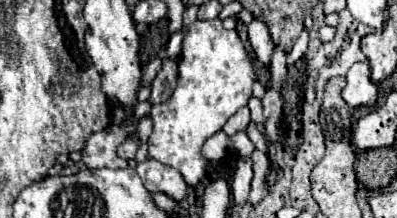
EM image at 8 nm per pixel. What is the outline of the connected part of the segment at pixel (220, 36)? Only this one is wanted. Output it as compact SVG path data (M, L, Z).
M214 18L214 20L196 20L190 30L186 32L184 40L182 40L182 60L178 62L178 86L174 90L174 94L170 96L168 102L156 104L152 106L152 122L154 122L154 132L148 138L148 152L152 158L160 160L162 164L174 166L184 178L186 182L190 182L190 186L194 188L200 178L206 172L206 158L202 156L202 144L214 136L216 132L222 130L222 126L226 124L226 120L238 112L242 106L248 104L250 96L252 96L252 84L256 82L256 74L254 74L254 60L252 56L246 52L240 36L236 30L226 30L222 26L222 20Z

